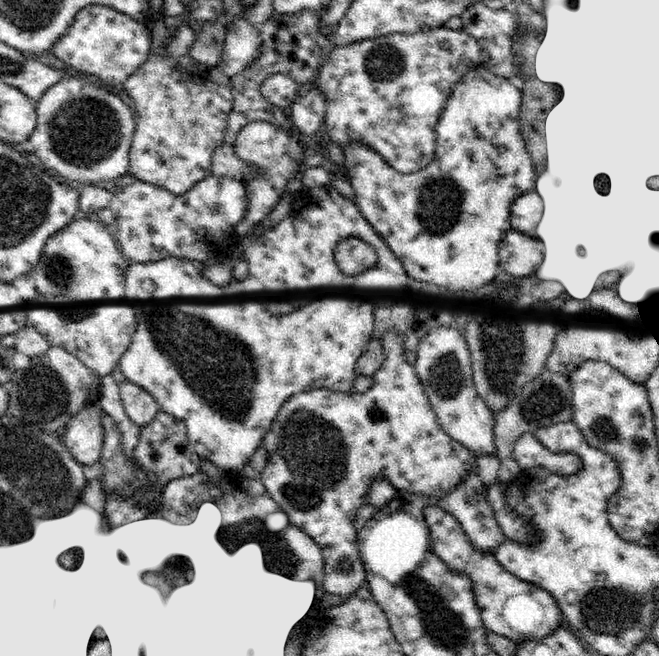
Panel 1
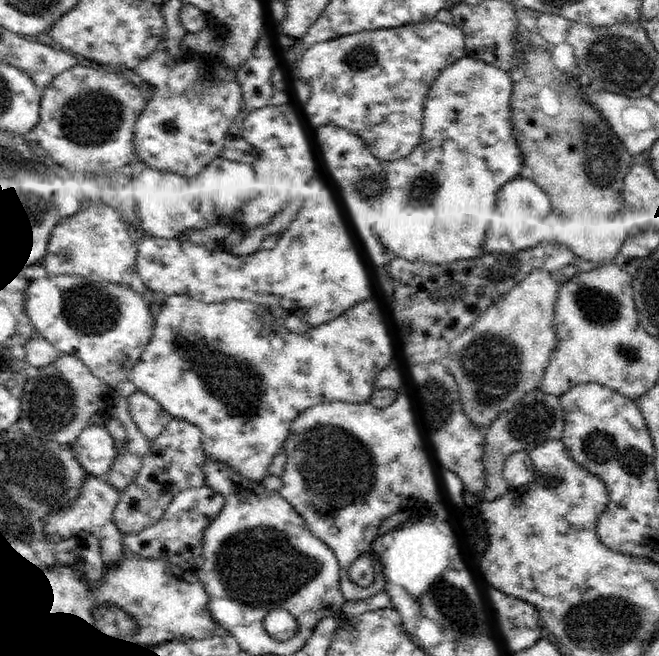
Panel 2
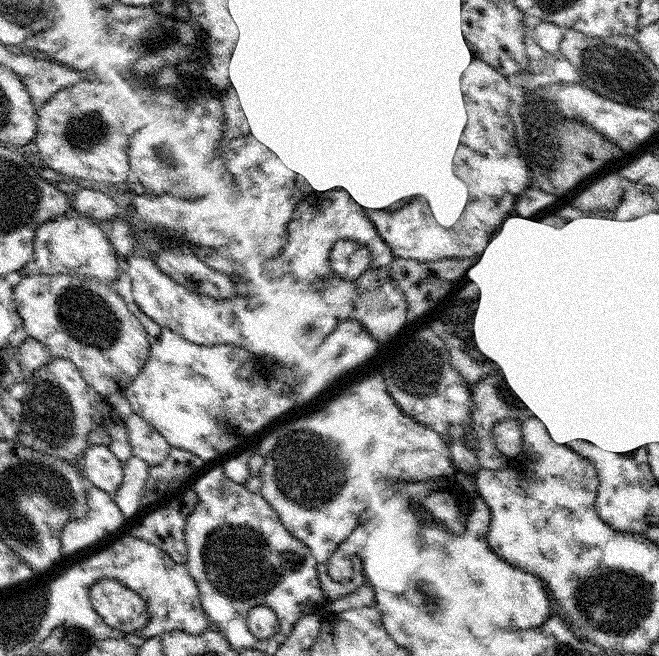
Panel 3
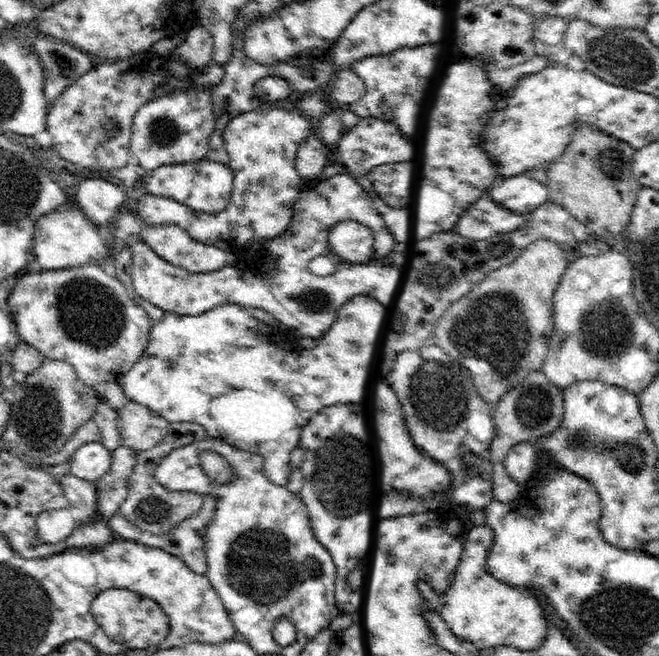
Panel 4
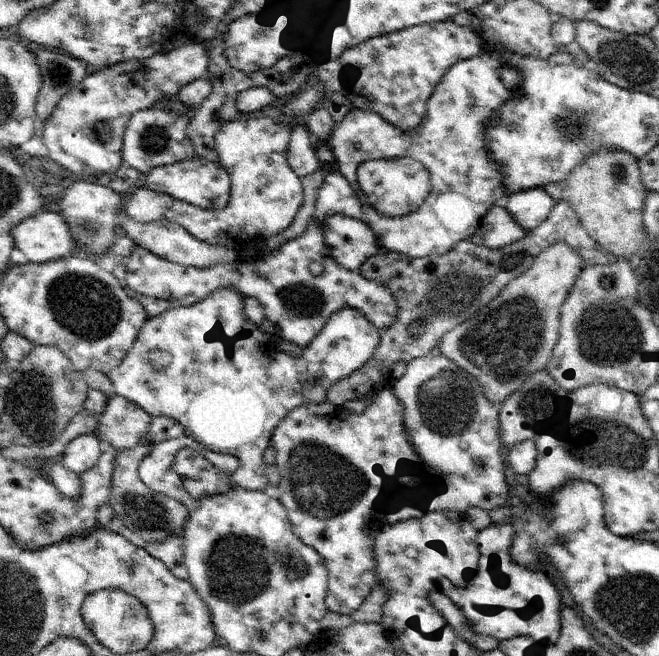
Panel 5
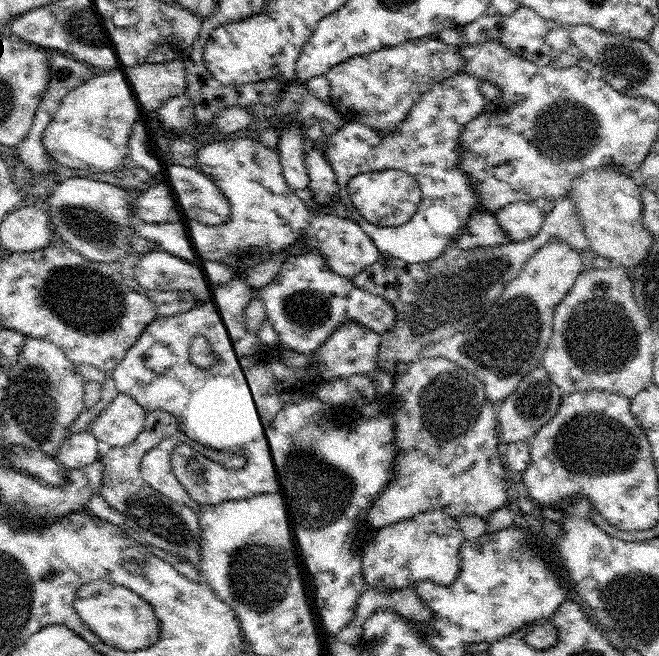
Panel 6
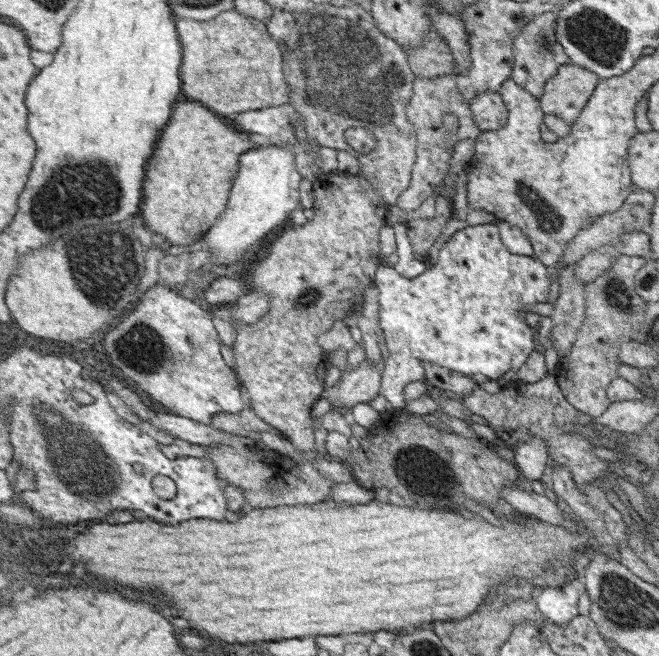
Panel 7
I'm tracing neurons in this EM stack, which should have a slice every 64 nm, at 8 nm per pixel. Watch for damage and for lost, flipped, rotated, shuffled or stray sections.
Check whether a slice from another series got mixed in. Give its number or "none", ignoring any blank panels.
7

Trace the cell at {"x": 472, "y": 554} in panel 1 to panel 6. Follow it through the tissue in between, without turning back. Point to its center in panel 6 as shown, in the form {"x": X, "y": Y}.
{"x": 506, "y": 586}

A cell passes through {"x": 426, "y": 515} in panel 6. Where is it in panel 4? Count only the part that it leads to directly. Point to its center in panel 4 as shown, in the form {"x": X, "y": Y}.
{"x": 382, "y": 561}

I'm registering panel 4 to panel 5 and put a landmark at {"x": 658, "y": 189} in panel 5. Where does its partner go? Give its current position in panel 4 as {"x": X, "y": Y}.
{"x": 653, "y": 180}

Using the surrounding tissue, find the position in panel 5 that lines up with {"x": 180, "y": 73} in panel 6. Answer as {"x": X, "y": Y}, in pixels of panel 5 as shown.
{"x": 196, "y": 60}

